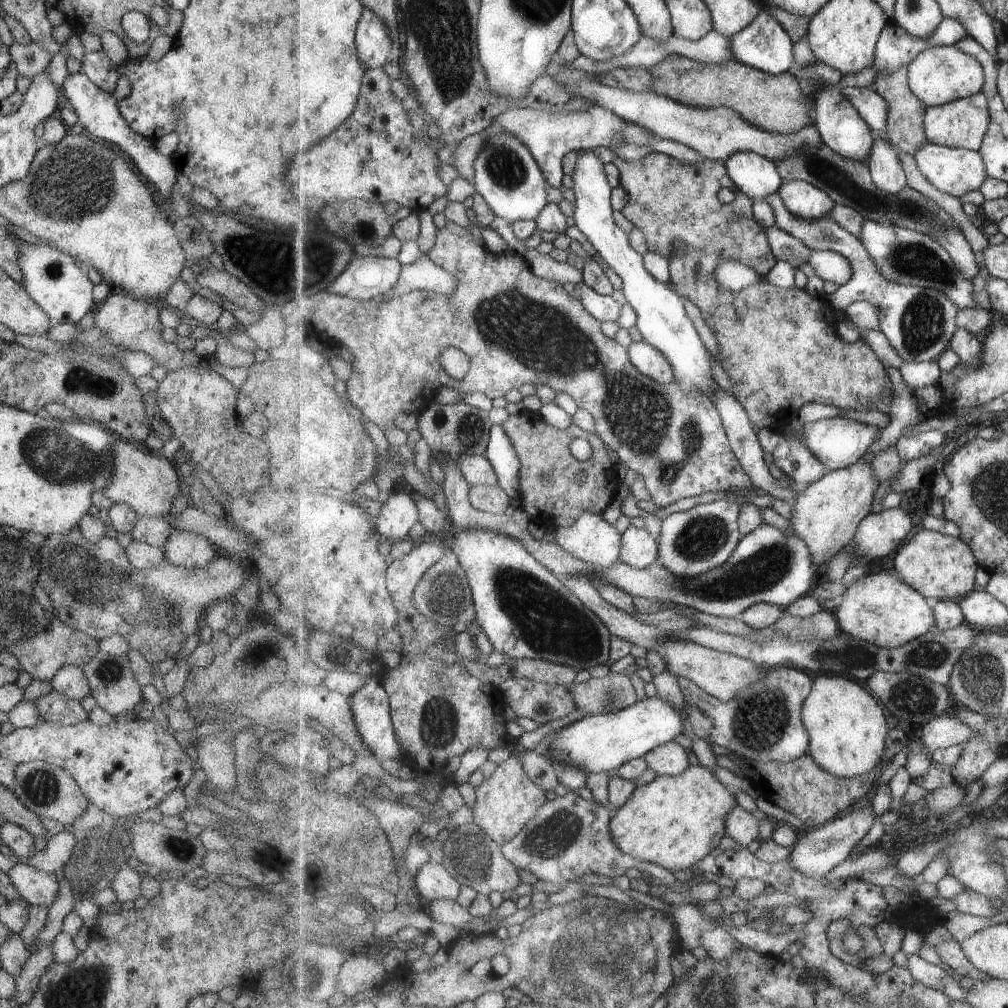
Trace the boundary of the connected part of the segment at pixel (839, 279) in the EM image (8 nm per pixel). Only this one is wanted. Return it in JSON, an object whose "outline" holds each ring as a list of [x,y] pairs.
{"outline":[[[813,249],[809,264],[819,278],[835,282],[838,287],[847,284],[854,274],[851,260],[845,258],[843,254],[831,250],[817,251]]]}

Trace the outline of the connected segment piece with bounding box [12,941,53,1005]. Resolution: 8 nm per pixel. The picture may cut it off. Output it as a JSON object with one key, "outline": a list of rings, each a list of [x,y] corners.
{"outline":[[[51,941],[45,946],[41,946],[39,951],[30,954],[27,961],[21,966],[19,974],[13,976],[15,982],[15,992],[13,992],[13,1002],[17,1004],[27,1004],[31,1000],[31,996],[37,990],[39,978],[43,976],[43,972],[47,970],[47,966],[53,962],[53,954],[51,954]]]}

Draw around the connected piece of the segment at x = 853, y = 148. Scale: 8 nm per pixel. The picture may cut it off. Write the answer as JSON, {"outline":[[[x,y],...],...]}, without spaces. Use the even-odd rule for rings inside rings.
{"outline":[[[825,86],[817,92],[818,104],[815,104],[815,125],[819,129],[823,140],[841,156],[855,160],[855,162],[867,162],[871,156],[871,150],[875,146],[876,133],[869,123],[857,112],[857,108],[849,102],[847,96],[843,96],[841,86]]]}

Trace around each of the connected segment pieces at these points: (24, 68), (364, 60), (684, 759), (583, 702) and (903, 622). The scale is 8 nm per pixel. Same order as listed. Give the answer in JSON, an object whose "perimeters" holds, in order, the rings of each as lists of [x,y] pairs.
{"perimeters":[[[[29,42],[29,44],[13,44],[8,47],[9,57],[15,64],[17,75],[31,78],[39,74],[41,70],[46,70],[51,60],[51,54],[45,52],[39,44]]],[[[366,8],[363,12],[356,38],[359,58],[365,71],[383,67],[391,61],[395,40],[391,38],[387,22],[383,22],[383,18],[371,8]]],[[[674,741],[657,746],[645,754],[644,758],[649,762],[649,769],[658,775],[676,776],[691,767],[689,751]]],[[[609,672],[607,676],[591,677],[583,684],[569,685],[577,707],[585,716],[608,714],[633,706],[637,692],[629,676],[622,672]]],[[[884,570],[872,571],[850,583],[834,613],[842,631],[886,648],[898,648],[922,637],[937,622],[935,610],[929,608],[927,597],[906,584],[898,574],[889,574]]]]}

